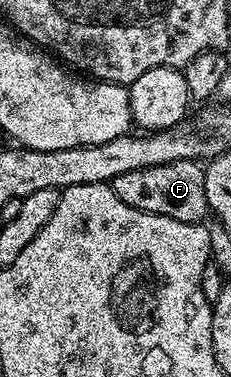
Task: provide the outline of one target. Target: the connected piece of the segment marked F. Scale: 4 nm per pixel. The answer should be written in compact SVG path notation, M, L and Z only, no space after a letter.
M193 159L120 173L120 177L110 182L110 188L116 197L120 197L120 201L124 201L124 205L144 213L156 213L160 217L172 217L185 223L202 223L205 215L211 214L206 192L206 173L203 164Z

